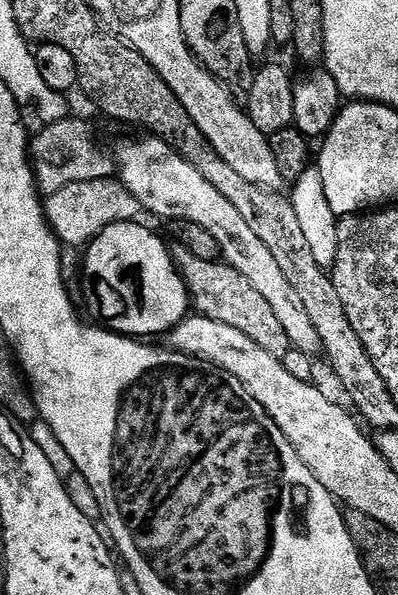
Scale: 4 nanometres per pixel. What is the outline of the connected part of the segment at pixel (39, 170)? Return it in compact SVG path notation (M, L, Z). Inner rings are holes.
M66 118L54 124L44 125L38 136L31 140L31 163L33 176L37 179L38 189L46 197L53 196L63 186L75 182L91 182L92 180L107 180L114 175L115 160L101 149L99 141L93 137L89 124L85 120Z

